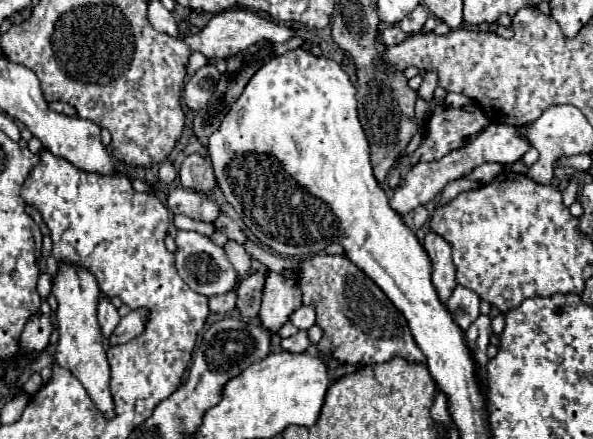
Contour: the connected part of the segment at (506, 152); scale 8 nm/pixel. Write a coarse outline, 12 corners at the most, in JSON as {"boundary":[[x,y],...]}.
{"boundary":[[491,123],[471,143],[417,163],[389,199],[399,215],[483,163],[515,163],[531,143]]}

